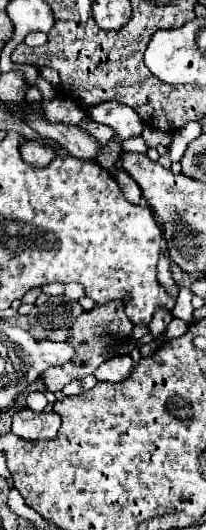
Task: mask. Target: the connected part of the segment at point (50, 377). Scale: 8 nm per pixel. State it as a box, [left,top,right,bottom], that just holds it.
[43,300,133,392]

